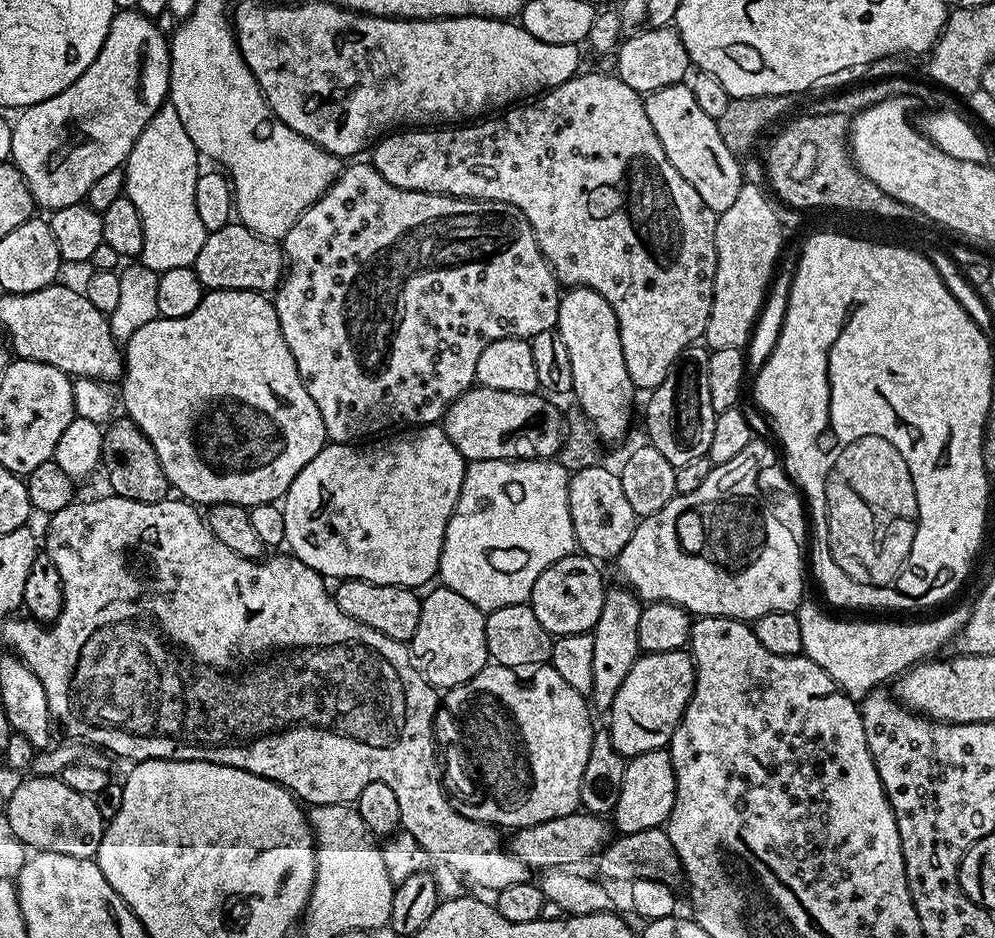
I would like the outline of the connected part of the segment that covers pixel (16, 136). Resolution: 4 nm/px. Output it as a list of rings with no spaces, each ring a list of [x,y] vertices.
[[[137,10],[117,11],[116,16],[110,22],[106,42],[102,46],[102,50],[98,50],[98,58],[94,58],[94,62],[90,62],[87,70],[74,83],[66,86],[66,90],[62,90],[62,94],[58,94],[54,98],[46,98],[46,102],[38,102],[34,106],[23,109],[17,115],[20,117],[14,120],[12,124],[12,155],[10,160],[11,163],[16,165],[16,169],[24,175],[24,181],[30,186],[30,194],[36,199],[37,205],[41,209],[55,210],[81,203],[87,197],[90,186],[94,186],[94,182],[98,178],[110,174],[110,170],[120,168],[125,163],[131,153],[131,148],[138,142],[139,135],[142,134],[150,120],[158,114],[160,108],[168,100],[168,83],[170,82],[169,43],[169,37],[159,32],[155,19],[149,19]]]

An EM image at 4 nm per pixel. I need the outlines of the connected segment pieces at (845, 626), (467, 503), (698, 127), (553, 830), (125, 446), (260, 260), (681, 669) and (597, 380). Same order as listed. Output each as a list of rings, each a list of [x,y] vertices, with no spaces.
[[[801,603],[796,617],[802,626],[803,655],[809,656],[836,683],[845,696],[863,698],[909,668],[933,657],[943,644],[951,645],[968,620],[969,609],[952,608],[933,620],[913,624],[883,624],[880,620],[835,620],[816,604]]]
[[[555,459],[473,460],[464,469],[462,490],[454,514],[444,531],[438,580],[443,587],[462,594],[490,613],[502,606],[527,604],[532,599],[534,582],[554,562],[577,551],[574,526],[570,522],[568,501],[569,472]]]
[[[687,83],[666,86],[657,92],[647,93],[644,105],[646,118],[654,126],[654,134],[658,134],[658,142],[662,142],[662,150],[666,150],[666,158],[670,158],[670,166],[698,190],[702,202],[710,206],[714,213],[730,210],[734,198],[738,198],[738,190],[742,183],[738,156],[726,150],[722,142],[717,121],[707,115],[698,106],[697,99]]]
[[[577,810],[562,818],[550,818],[550,822],[538,822],[529,828],[518,828],[511,833],[510,851],[530,870],[541,870],[550,866],[578,866],[583,860],[597,855],[610,840],[608,828],[601,817]]]
[[[127,418],[113,419],[103,429],[103,434],[100,456],[102,472],[104,470],[108,475],[108,484],[112,487],[109,489],[115,495],[143,504],[169,499],[170,485],[158,462],[158,454],[154,454],[154,446],[134,421]]]
[[[229,222],[207,233],[194,265],[204,290],[238,290],[239,292],[275,293],[284,279],[284,249],[275,240],[254,234],[246,225]]]
[[[687,651],[678,652],[645,652],[637,656],[634,666],[630,666],[630,674],[626,674],[618,694],[614,694],[614,702],[610,709],[612,717],[606,721],[610,738],[614,742],[614,750],[618,750],[626,758],[646,754],[650,750],[667,749],[672,742],[672,735],[686,710],[696,685],[696,668]]]
[[[568,288],[560,297],[555,331],[566,342],[566,354],[570,354],[571,395],[580,403],[579,411],[592,423],[601,441],[622,439],[632,416],[634,385],[626,370],[618,318],[610,302],[589,288]]]

